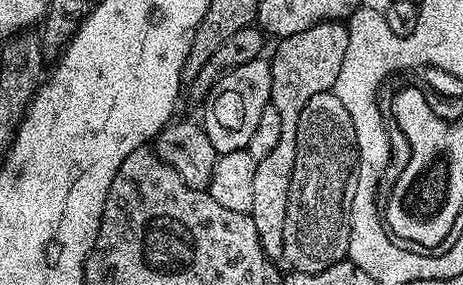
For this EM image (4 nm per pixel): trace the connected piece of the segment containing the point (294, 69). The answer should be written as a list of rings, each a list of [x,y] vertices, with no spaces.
[[[322,20],[320,23],[310,26],[306,30],[302,30],[293,36],[283,37],[279,41],[280,44],[276,48],[276,53],[270,56],[272,66],[272,98],[270,103],[274,106],[274,110],[278,110],[278,115],[282,121],[282,135],[278,138],[278,146],[274,146],[274,150],[270,150],[270,154],[266,154],[266,158],[262,158],[256,162],[254,170],[254,206],[250,213],[254,222],[254,230],[258,230],[258,242],[262,242],[262,250],[268,255],[269,260],[273,262],[283,261],[284,258],[284,243],[282,242],[282,230],[286,230],[286,206],[288,205],[288,195],[290,194],[290,178],[294,178],[294,154],[296,153],[296,127],[298,126],[298,118],[302,114],[302,110],[306,106],[306,102],[310,102],[310,98],[314,98],[314,94],[322,94],[335,89],[336,79],[338,78],[338,70],[342,70],[342,58],[346,58],[348,51],[346,50],[346,42],[348,41],[348,26],[347,23],[338,20]]]

